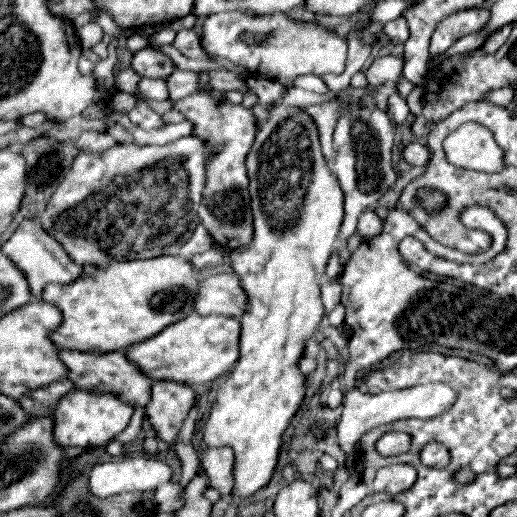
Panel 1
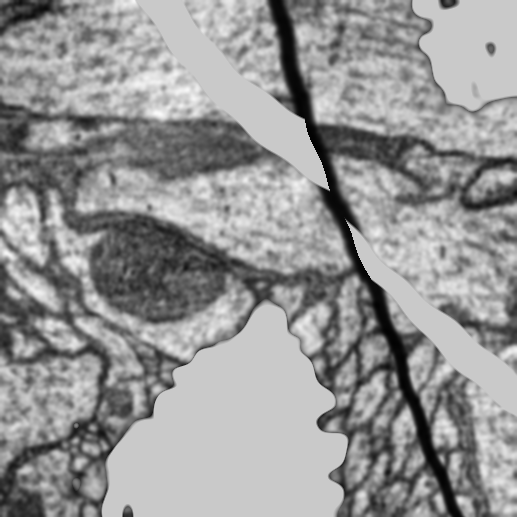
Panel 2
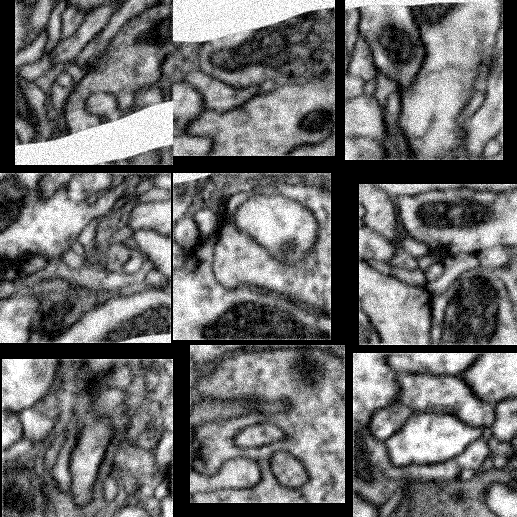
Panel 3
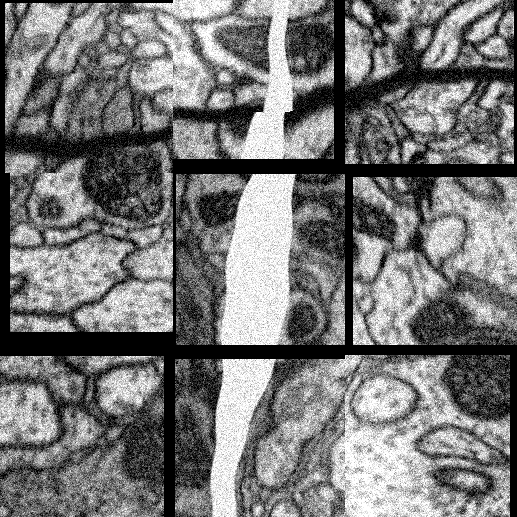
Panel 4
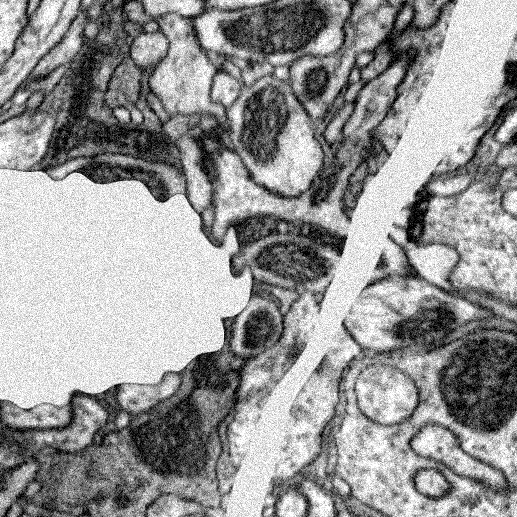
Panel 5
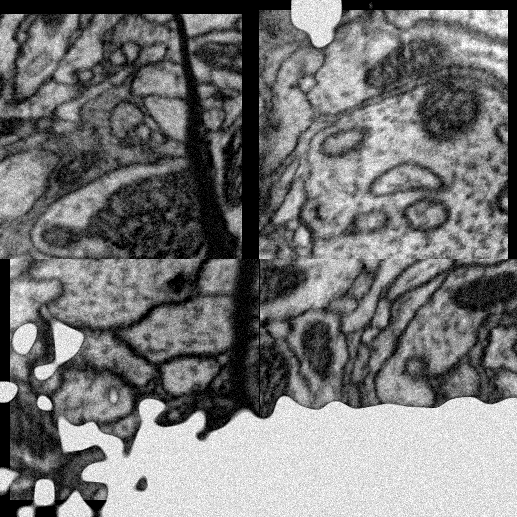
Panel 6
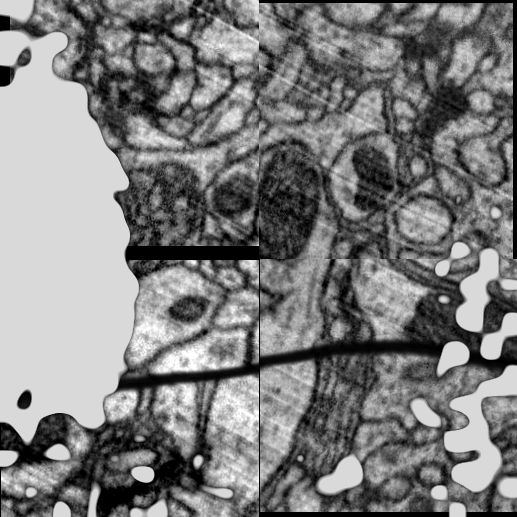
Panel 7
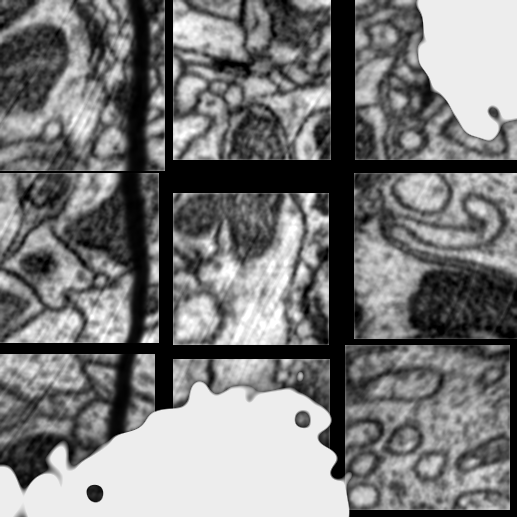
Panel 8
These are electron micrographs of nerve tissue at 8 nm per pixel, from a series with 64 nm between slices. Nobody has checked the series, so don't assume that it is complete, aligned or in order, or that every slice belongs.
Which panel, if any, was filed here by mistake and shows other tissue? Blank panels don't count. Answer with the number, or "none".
2

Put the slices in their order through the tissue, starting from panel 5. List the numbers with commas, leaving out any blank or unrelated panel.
5, 4, 6, 3, 1, 8, 7

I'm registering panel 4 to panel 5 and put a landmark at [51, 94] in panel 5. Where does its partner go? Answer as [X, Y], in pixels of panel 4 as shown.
[54, 132]

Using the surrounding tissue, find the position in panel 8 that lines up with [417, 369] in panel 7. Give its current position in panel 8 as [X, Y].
[401, 379]

